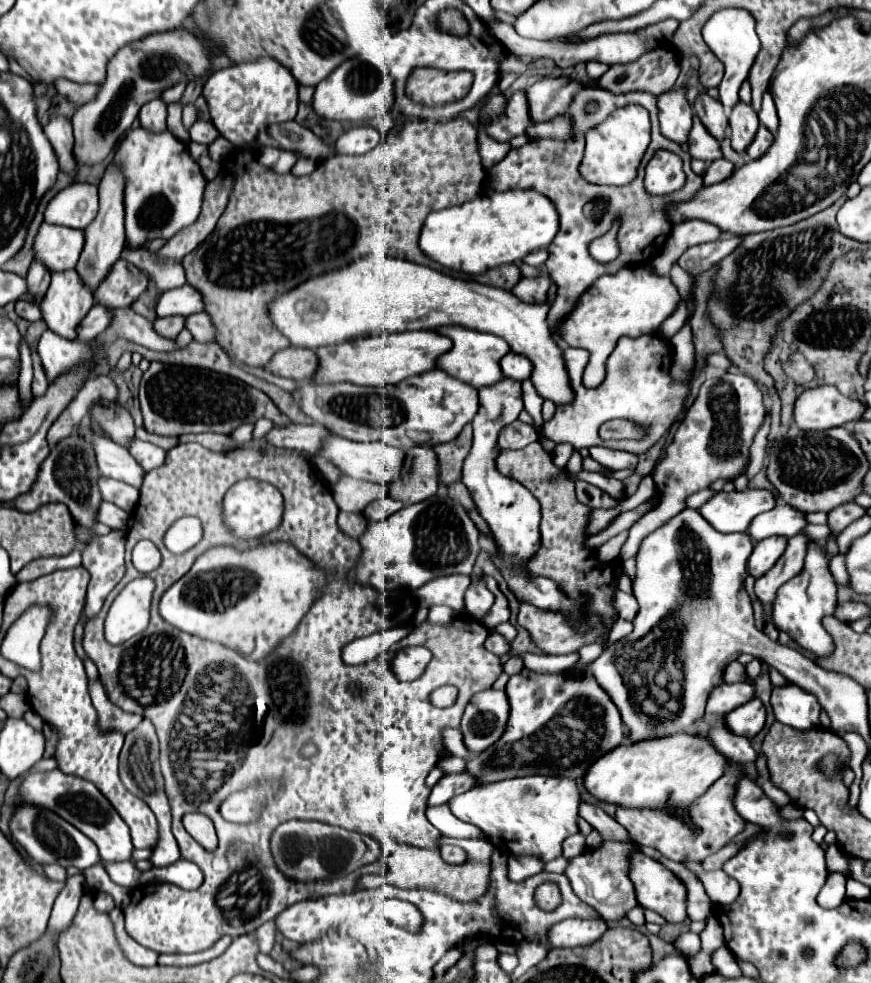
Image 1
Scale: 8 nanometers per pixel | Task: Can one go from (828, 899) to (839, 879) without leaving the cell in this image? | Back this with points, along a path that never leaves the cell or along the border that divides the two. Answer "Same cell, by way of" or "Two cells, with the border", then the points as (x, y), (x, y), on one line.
Same cell, by way of (836, 889)

